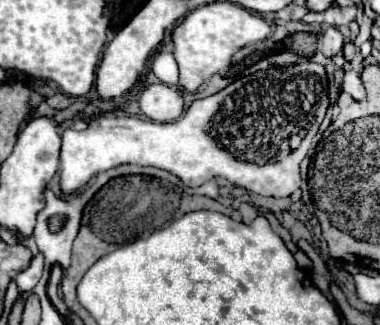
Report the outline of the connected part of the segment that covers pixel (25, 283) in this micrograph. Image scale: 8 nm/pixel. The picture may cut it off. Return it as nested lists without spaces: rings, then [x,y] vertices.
[[[36,254],[32,264],[24,272],[20,272],[20,276],[16,276],[16,286],[22,296],[28,296],[34,290],[34,286],[42,276],[42,268],[44,268],[44,260],[40,260],[40,254]]]

